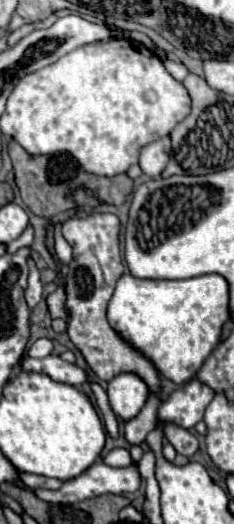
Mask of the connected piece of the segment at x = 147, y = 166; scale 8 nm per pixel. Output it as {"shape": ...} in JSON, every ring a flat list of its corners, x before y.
{"shape":[[160,138,158,142,152,142,142,148,140,154,140,168,150,178,160,178,166,162,170,158,170,138]]}

